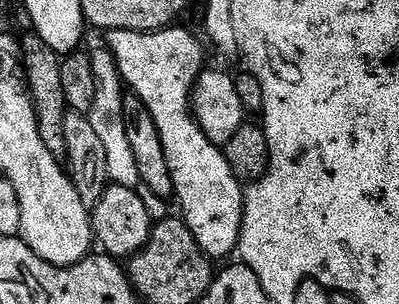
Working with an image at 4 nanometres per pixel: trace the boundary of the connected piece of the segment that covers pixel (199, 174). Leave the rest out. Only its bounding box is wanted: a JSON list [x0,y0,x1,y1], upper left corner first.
[107,25,245,261]

